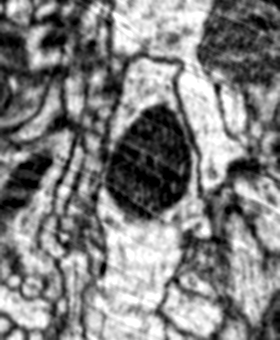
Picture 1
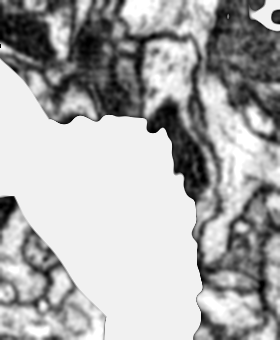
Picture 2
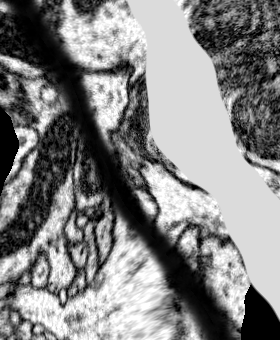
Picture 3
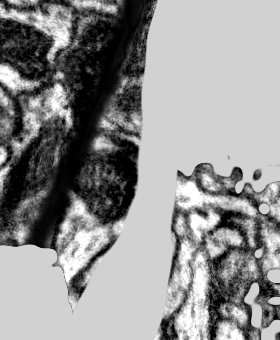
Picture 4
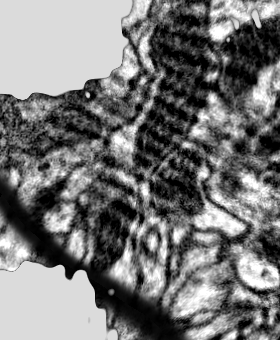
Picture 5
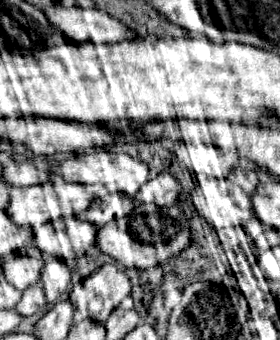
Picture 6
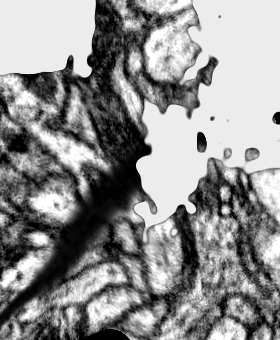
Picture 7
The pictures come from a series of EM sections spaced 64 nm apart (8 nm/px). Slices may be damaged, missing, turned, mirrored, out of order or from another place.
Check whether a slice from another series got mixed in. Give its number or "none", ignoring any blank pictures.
6

